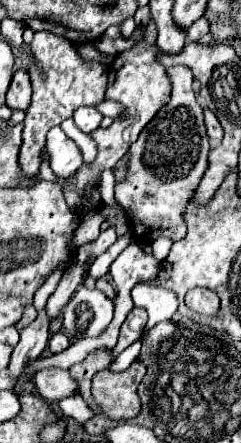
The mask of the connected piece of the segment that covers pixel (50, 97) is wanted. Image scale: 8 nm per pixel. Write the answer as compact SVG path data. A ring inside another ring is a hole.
M37 31L31 43L31 51L39 59L41 67L35 67L31 71L33 99L23 121L25 127L23 127L23 145L19 151L19 165L25 175L39 173L45 133L53 125L59 125L63 119L71 117L77 107L101 103L108 81L108 69L95 61L91 63L81 61L77 45L73 45L65 37L57 36L49 31Z

